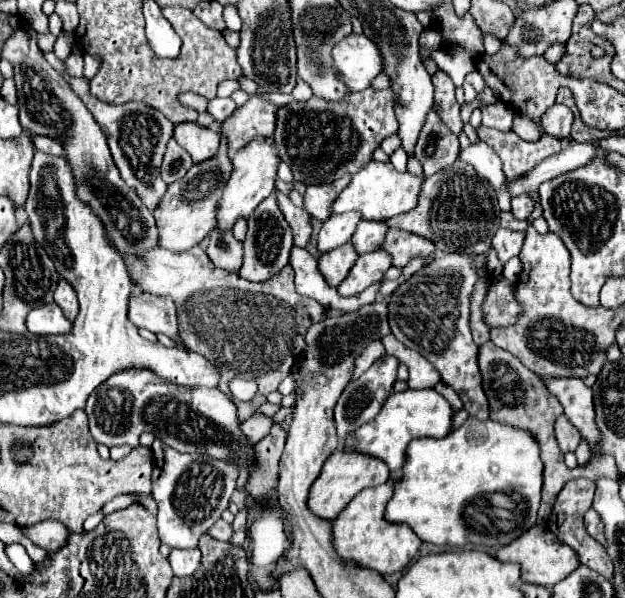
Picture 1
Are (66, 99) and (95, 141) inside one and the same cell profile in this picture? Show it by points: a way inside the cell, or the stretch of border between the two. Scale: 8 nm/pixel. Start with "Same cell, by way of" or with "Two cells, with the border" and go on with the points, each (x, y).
Same cell, by way of (79, 122)

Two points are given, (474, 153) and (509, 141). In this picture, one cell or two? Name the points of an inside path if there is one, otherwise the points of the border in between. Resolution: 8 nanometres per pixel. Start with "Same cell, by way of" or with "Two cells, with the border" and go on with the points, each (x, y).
Two cells, with the border (480, 139), (483, 139), (483, 142), (491, 146), (502, 160), (502, 169), (506, 179)

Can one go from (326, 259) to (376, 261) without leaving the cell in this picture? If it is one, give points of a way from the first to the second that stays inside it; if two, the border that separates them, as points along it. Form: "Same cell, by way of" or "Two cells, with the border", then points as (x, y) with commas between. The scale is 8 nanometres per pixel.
Two cells, with the border (336, 287), (339, 287), (339, 284), (349, 275), (351, 268), (353, 268), (360, 255)

